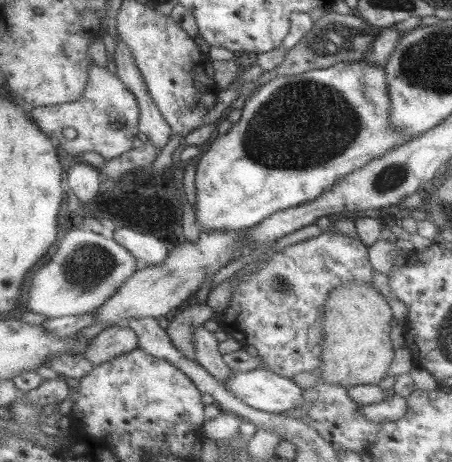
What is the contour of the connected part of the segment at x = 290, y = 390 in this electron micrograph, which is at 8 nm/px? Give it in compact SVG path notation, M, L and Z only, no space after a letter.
M264 367L248 372L235 372L224 384L230 392L250 406L266 412L294 410L300 408L305 401L304 385Z

